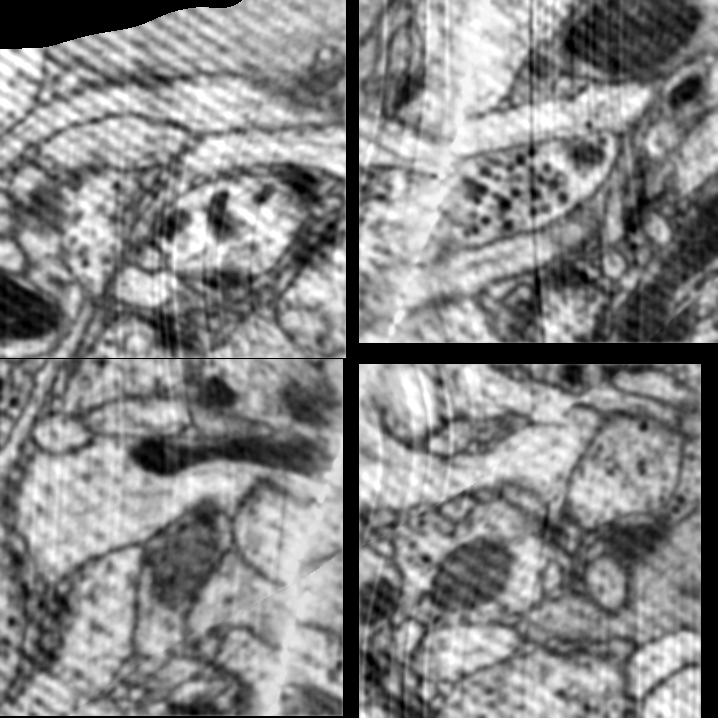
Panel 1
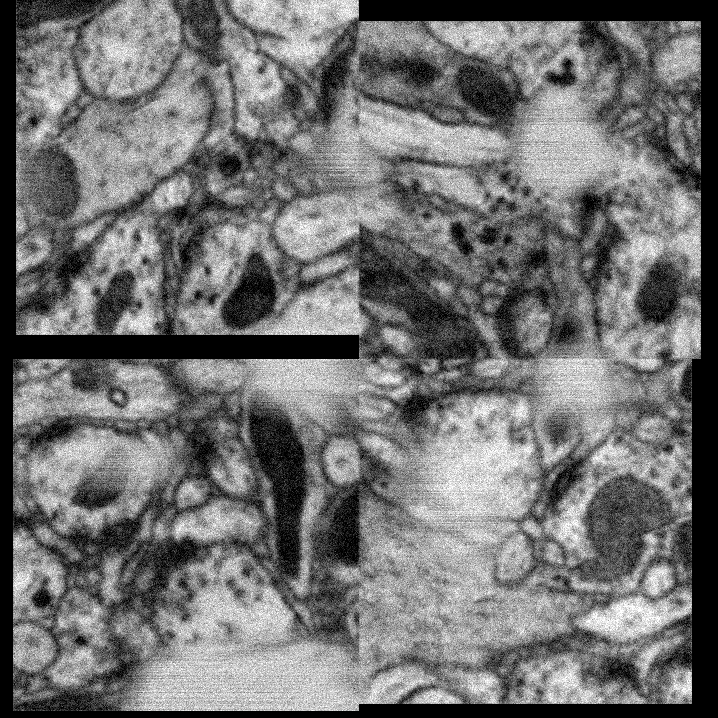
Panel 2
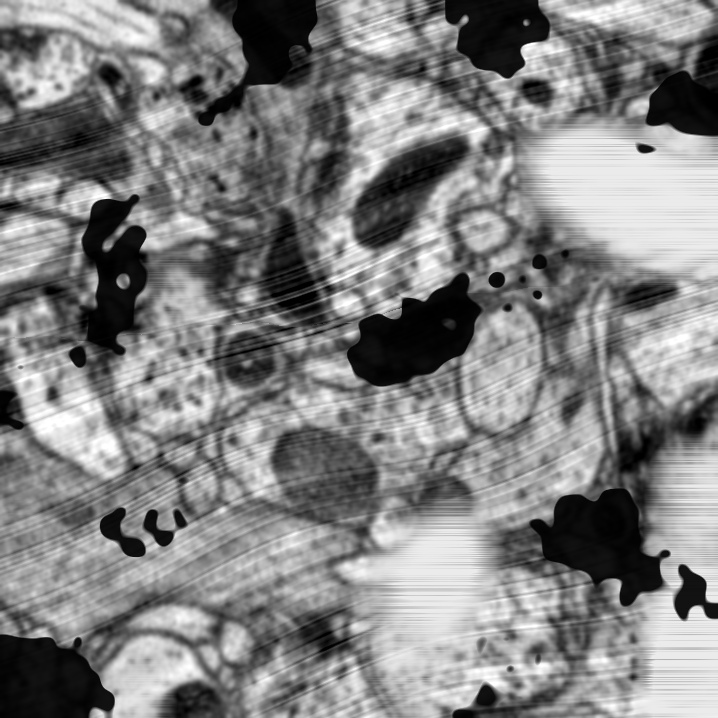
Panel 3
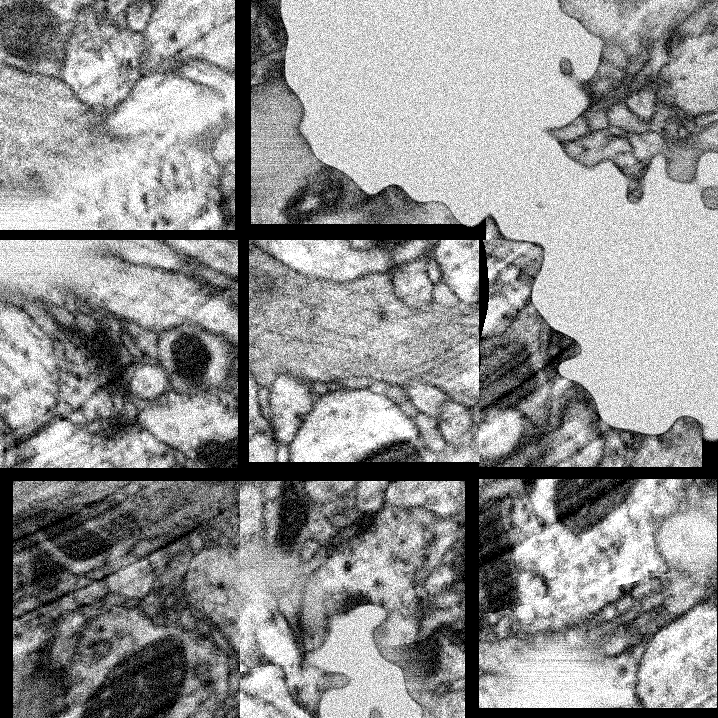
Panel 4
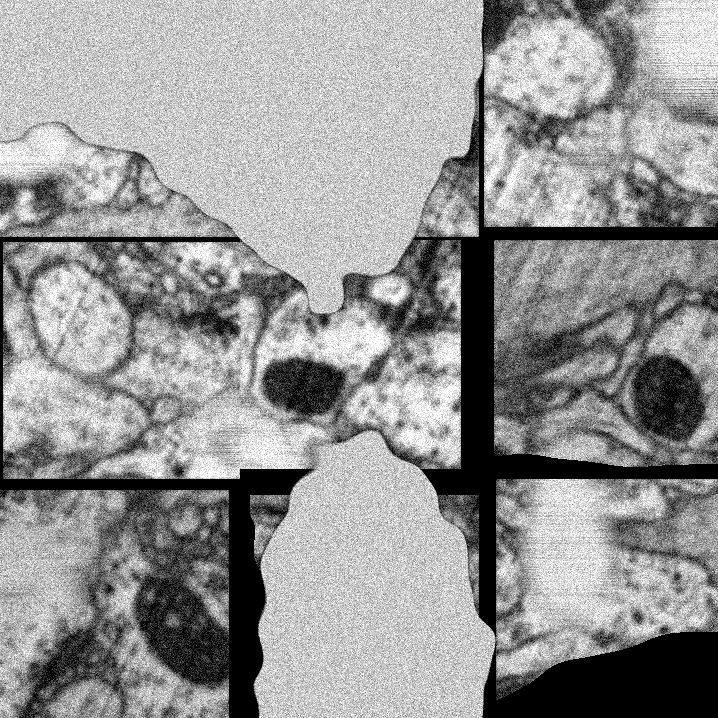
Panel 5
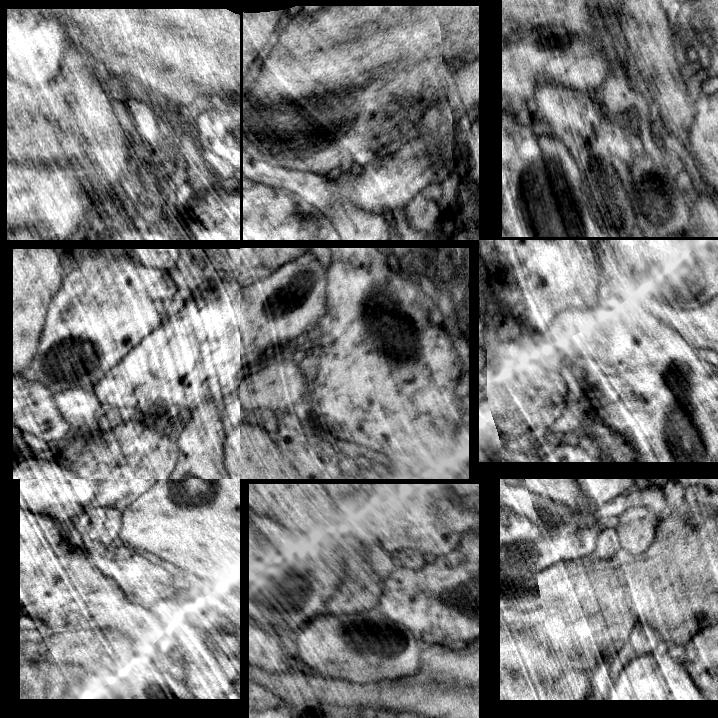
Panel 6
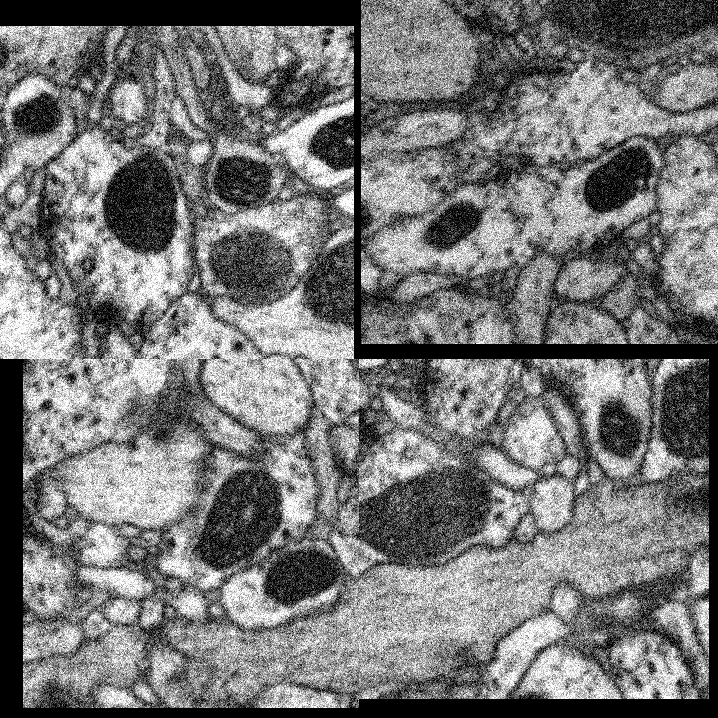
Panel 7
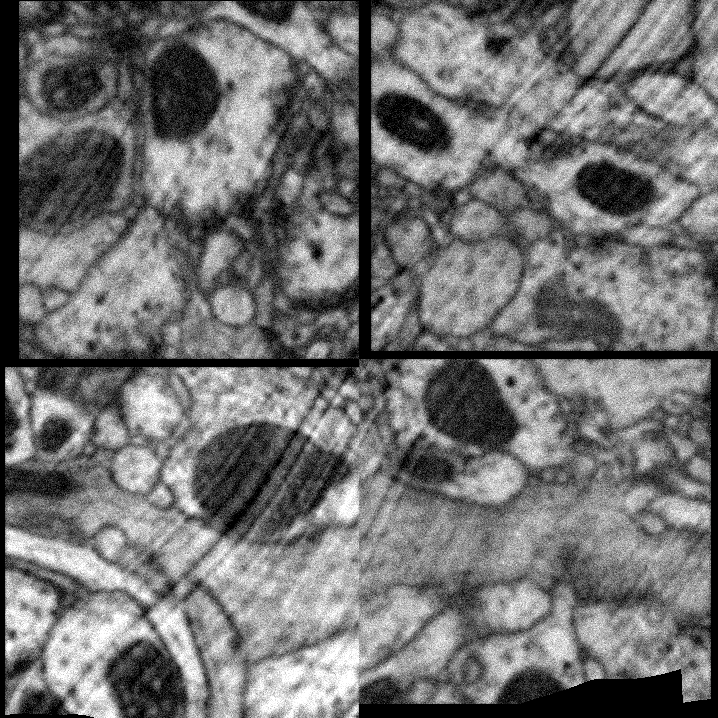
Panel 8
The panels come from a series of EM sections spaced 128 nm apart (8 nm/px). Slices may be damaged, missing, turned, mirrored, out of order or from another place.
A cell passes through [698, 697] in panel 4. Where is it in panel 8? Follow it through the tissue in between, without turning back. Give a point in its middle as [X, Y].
[470, 281]

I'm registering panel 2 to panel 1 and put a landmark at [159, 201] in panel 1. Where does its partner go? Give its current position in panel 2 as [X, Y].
[169, 435]

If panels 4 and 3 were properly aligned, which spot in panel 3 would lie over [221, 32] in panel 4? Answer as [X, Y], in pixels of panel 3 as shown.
[519, 481]

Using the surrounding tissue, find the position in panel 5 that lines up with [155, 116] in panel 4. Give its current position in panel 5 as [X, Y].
[643, 506]

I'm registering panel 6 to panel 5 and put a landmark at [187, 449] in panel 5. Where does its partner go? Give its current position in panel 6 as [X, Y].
[437, 602]

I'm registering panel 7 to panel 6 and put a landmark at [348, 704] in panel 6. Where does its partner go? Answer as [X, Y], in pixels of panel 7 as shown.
[278, 652]

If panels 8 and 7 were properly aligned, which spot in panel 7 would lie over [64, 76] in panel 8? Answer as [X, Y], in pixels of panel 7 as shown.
[259, 171]

